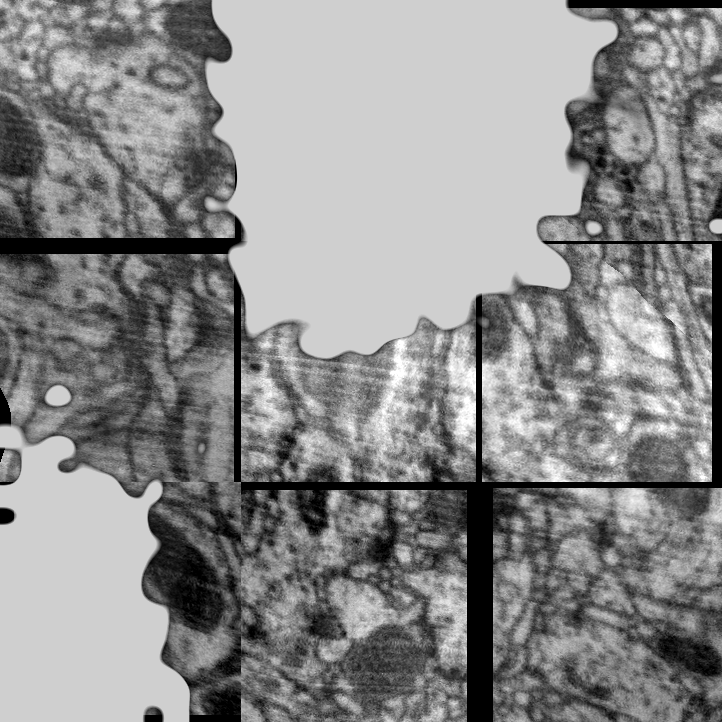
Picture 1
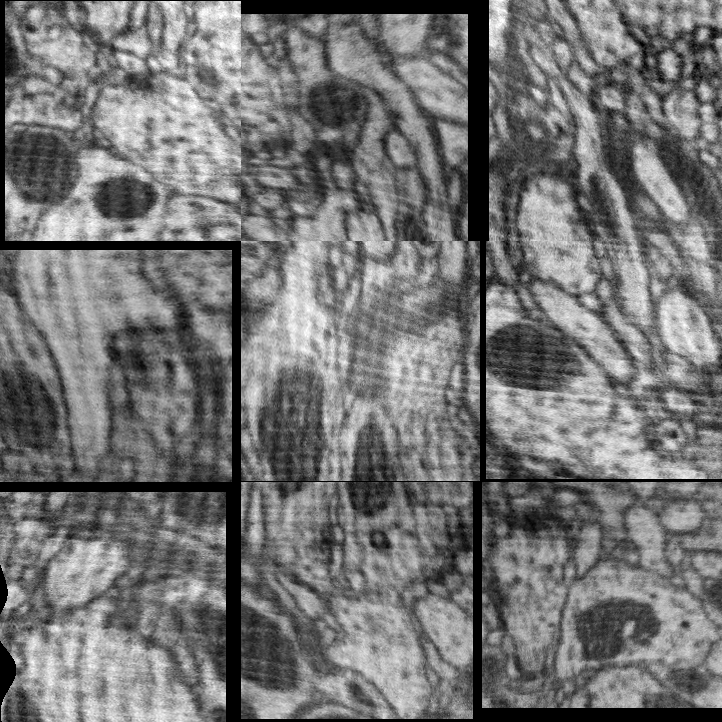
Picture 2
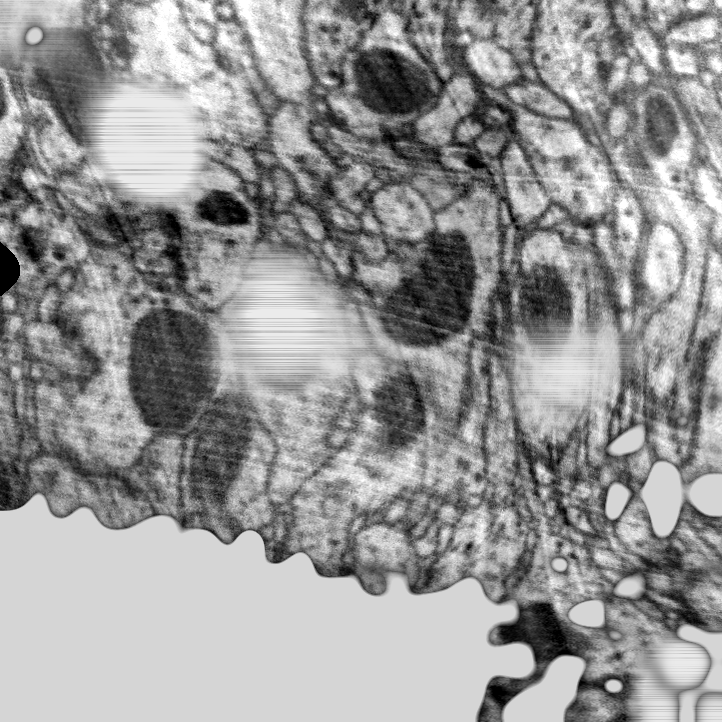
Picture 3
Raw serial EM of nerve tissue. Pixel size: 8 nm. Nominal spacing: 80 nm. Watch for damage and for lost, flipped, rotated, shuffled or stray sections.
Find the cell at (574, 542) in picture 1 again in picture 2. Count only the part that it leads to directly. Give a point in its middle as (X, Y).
(643, 533)

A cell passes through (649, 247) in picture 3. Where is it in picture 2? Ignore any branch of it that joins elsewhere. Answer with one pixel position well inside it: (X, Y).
(687, 332)

